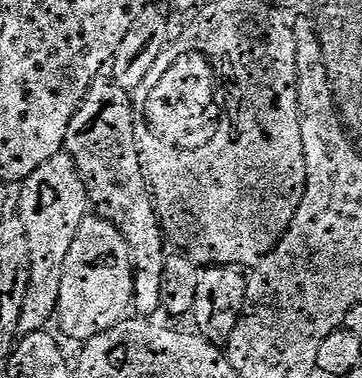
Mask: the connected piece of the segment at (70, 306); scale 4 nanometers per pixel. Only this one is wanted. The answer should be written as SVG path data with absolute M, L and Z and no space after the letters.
M90 213L78 225L70 253L66 253L66 269L62 269L62 293L58 323L72 339L91 341L109 331L125 318L134 301L134 260L132 249L115 224Z

